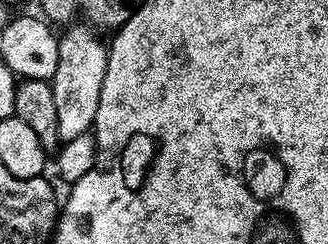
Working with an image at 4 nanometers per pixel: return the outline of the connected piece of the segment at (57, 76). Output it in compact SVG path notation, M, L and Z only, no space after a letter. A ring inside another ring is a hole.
M71 26L67 33L59 36L57 70L52 74L50 86L53 103L57 105L57 130L60 141L66 142L81 134L91 132L97 118L97 106L101 102L105 68L109 59L109 48L100 33L90 26Z

